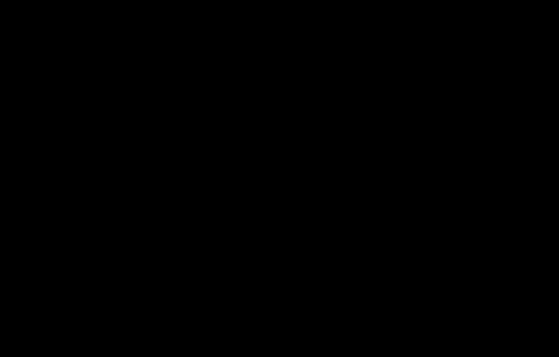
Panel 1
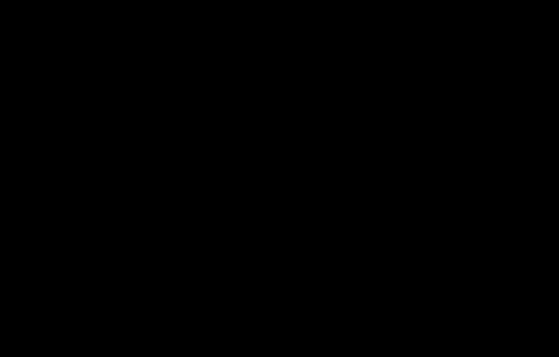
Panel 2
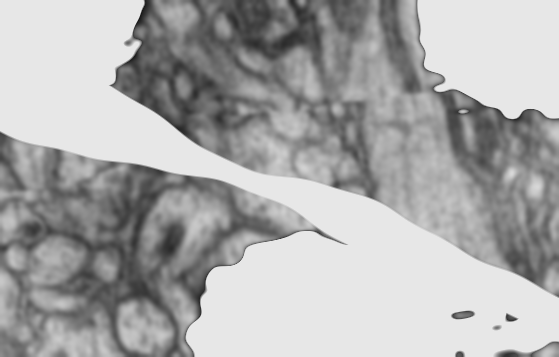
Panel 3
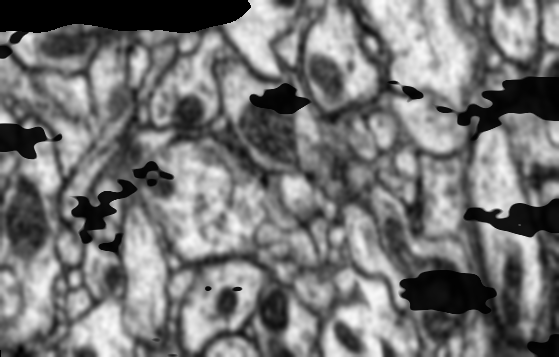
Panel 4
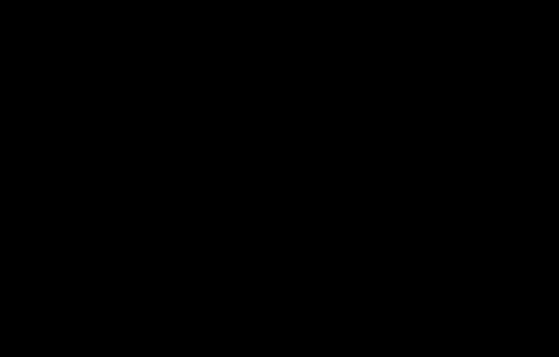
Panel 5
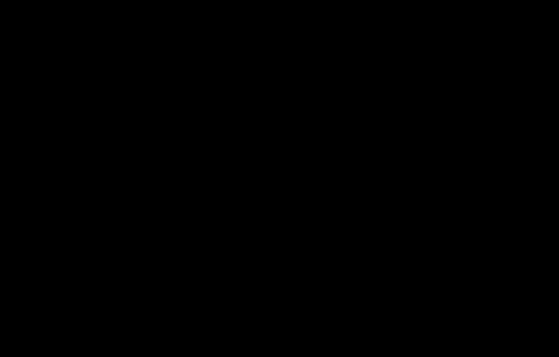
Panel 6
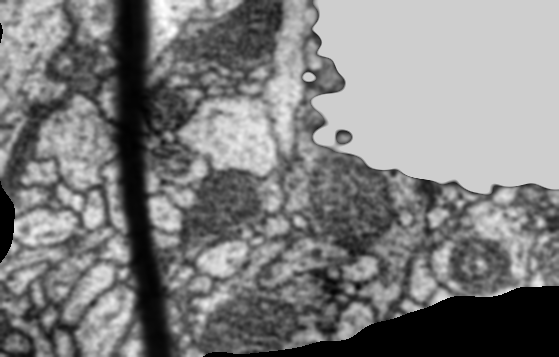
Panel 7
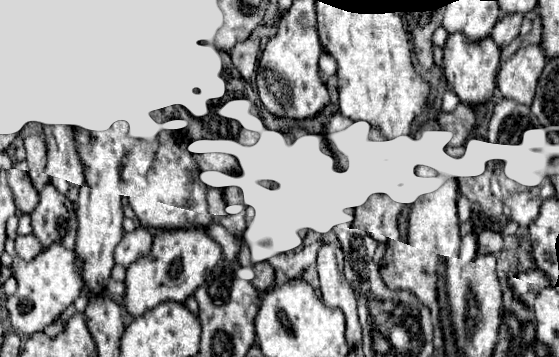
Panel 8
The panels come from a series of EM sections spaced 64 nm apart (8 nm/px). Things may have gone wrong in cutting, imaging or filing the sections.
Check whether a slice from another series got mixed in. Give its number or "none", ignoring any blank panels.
7

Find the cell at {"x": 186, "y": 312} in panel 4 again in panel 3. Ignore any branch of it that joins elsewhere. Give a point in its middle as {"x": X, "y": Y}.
{"x": 182, "y": 221}

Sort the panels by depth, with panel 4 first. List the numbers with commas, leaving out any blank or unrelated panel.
4, 8, 3

